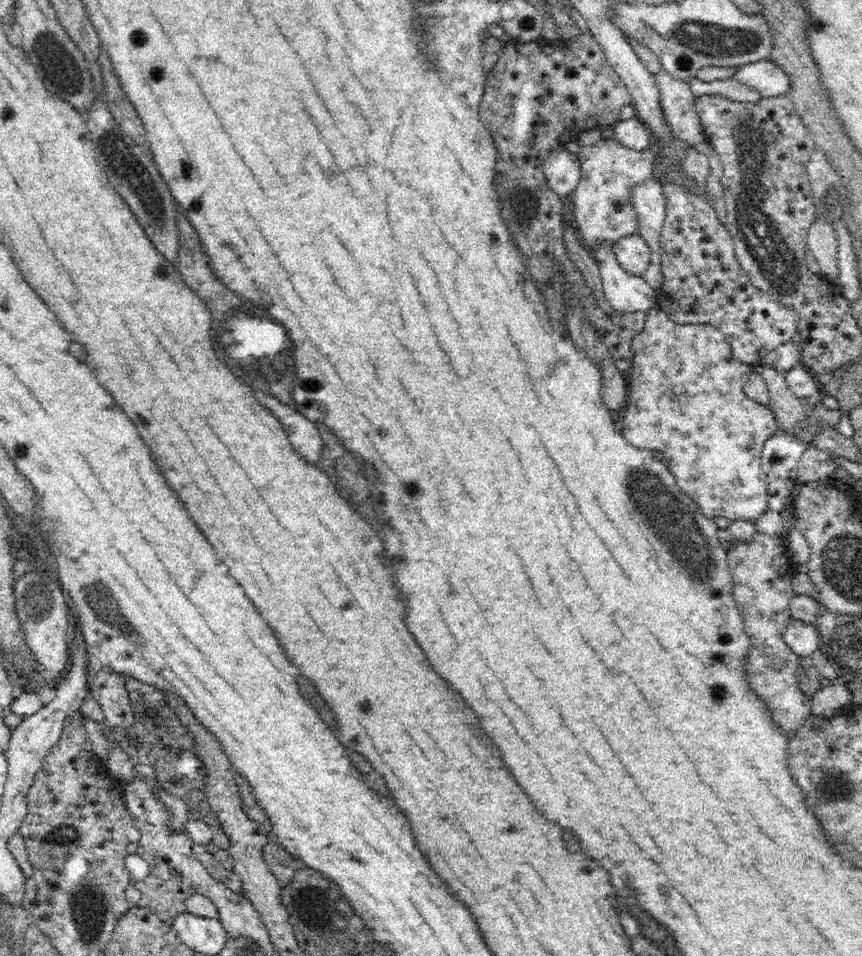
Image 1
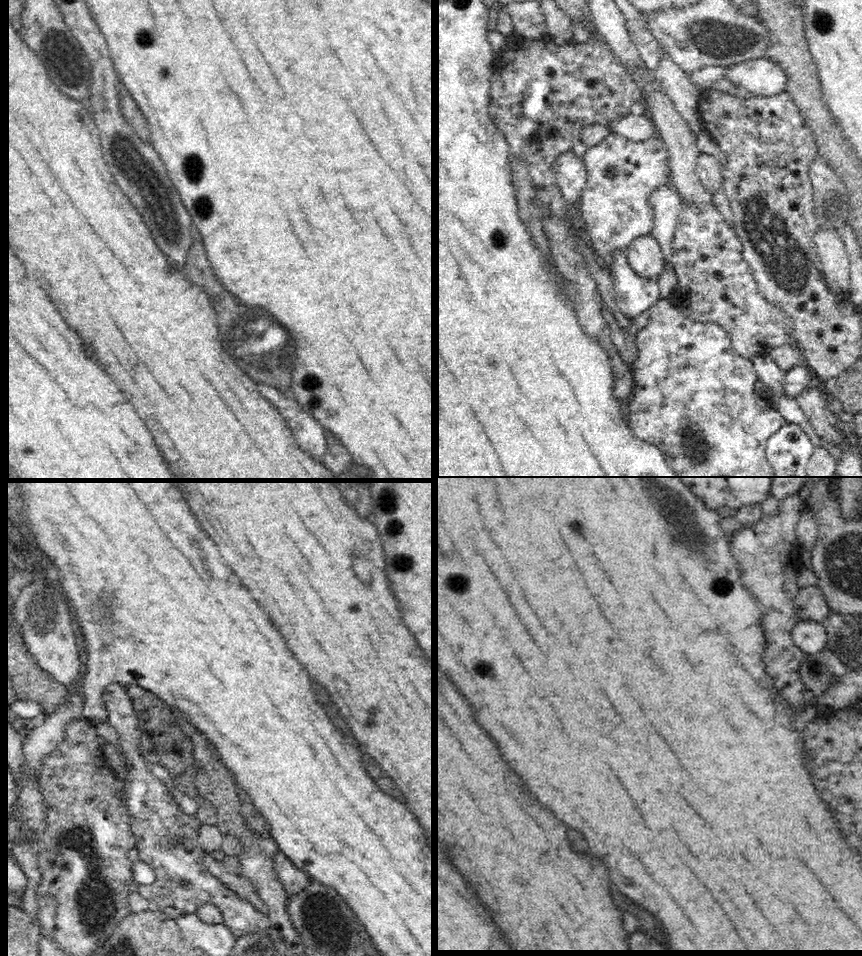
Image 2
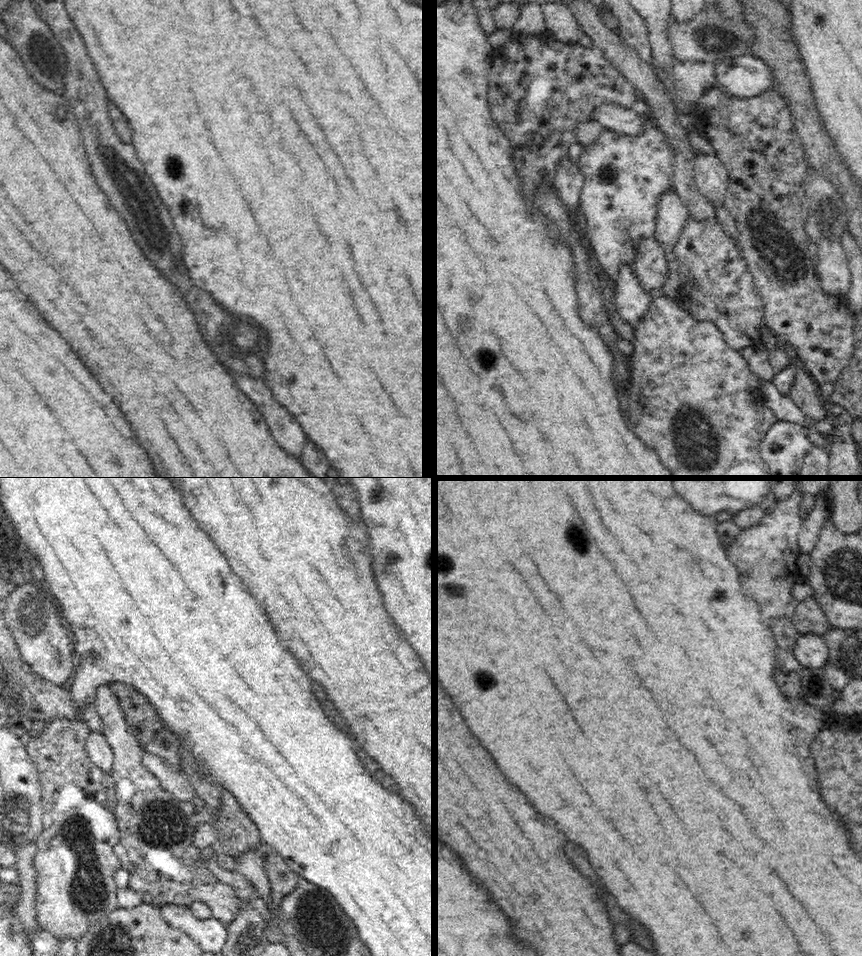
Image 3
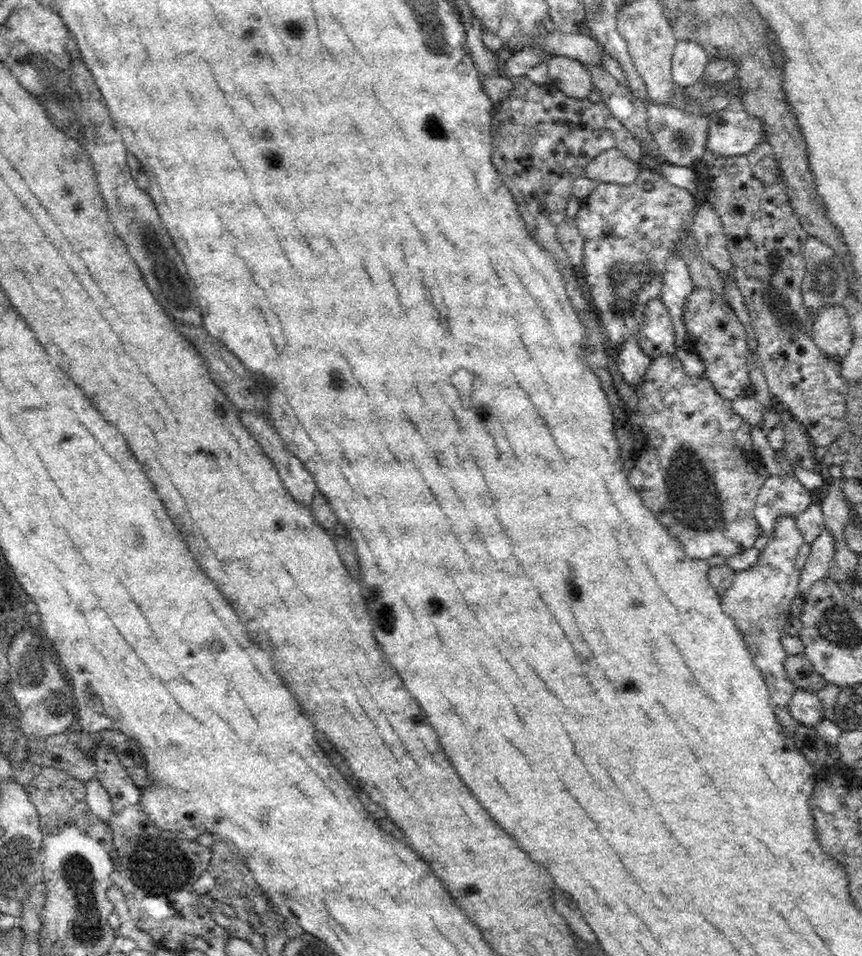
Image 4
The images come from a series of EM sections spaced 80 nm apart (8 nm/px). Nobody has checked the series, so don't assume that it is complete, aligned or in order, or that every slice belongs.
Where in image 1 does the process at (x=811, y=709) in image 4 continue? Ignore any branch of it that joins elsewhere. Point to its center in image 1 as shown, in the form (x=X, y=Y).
(x=803, y=638)

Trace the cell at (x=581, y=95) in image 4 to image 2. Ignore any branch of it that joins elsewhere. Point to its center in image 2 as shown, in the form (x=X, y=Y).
(x=559, y=24)

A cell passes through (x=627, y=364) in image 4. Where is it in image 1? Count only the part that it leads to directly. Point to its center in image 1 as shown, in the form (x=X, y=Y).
(x=627, y=293)

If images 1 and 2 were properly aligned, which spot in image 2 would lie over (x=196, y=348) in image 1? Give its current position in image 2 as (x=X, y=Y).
(x=204, y=347)

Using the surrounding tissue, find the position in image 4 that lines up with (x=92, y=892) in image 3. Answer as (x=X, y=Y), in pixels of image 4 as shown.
(x=90, y=935)

